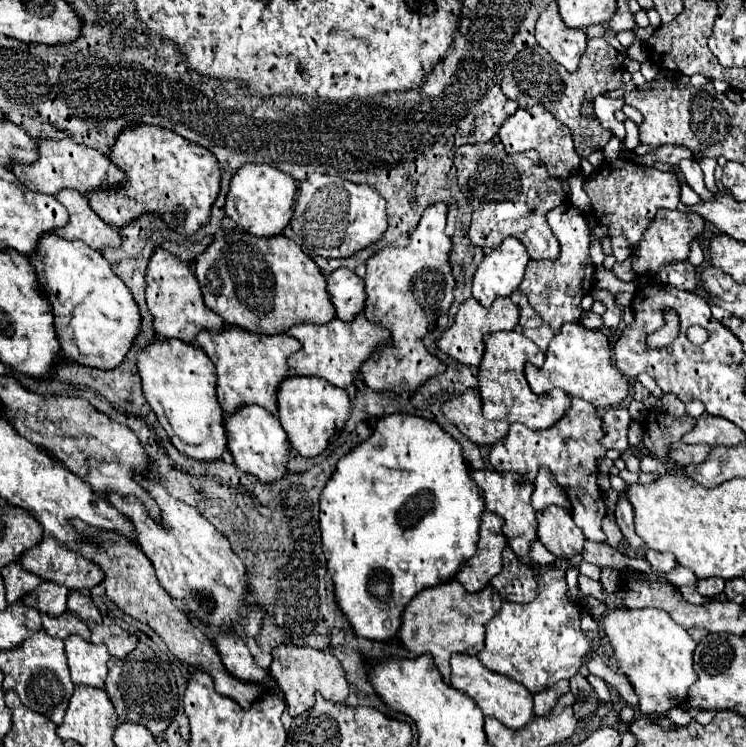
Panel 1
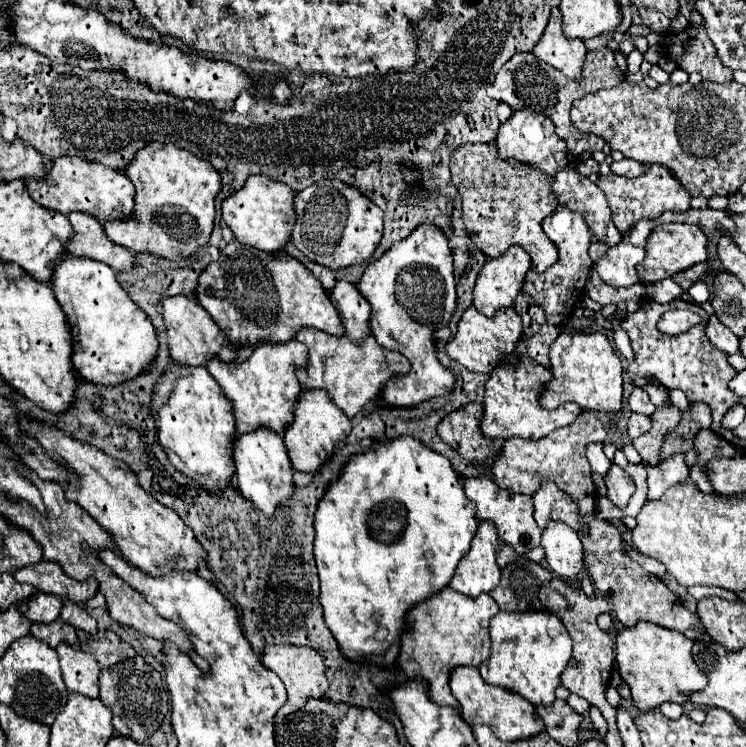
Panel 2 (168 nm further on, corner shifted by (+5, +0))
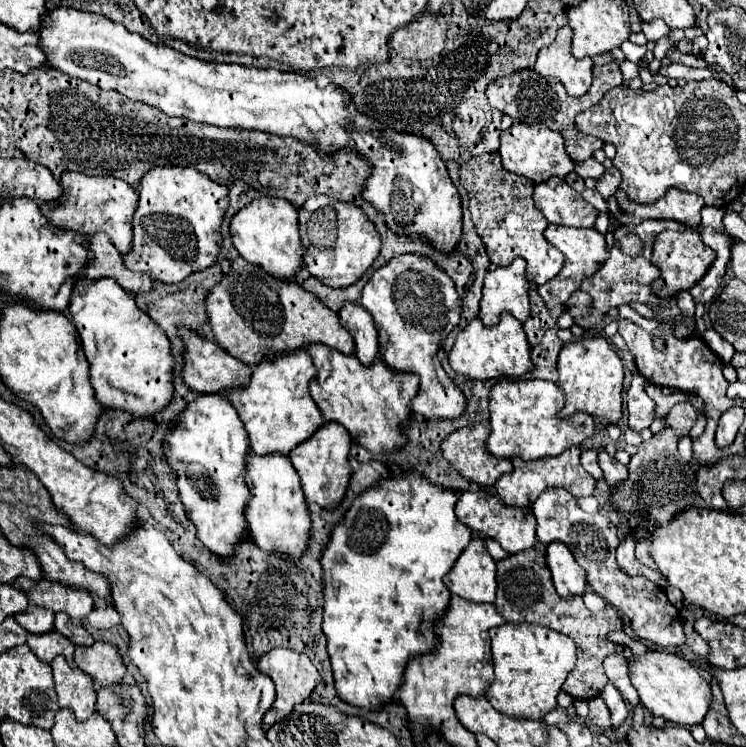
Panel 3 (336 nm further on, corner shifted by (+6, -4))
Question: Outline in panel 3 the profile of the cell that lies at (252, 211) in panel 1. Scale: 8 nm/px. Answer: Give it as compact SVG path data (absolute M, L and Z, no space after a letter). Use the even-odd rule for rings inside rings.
M261 196L249 202L231 218L229 230L233 246L245 260L263 266L263 270L275 274L277 278L293 278L299 272L303 262L301 262L301 242L297 230L297 208L285 198Z

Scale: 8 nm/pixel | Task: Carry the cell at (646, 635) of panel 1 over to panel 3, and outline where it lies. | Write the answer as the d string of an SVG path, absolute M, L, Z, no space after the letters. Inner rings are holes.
M647 650L641 656L631 656L629 676L631 684L639 692L641 706L647 708L653 716L663 716L669 722L675 722L685 728L703 722L711 702L711 686L699 674L699 670L681 656L665 650Z

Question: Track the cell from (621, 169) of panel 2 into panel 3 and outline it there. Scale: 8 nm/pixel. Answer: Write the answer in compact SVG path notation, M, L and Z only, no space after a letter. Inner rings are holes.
M613 166L613 168L605 170L603 176L597 180L597 190L601 192L603 198L609 198L609 196L619 188L619 184L621 184L621 174L619 174L619 170Z

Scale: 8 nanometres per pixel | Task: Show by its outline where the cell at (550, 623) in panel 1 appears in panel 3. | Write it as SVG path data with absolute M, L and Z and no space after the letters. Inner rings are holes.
M513 624L491 628L491 652L495 679L487 690L487 698L499 712L507 712L517 718L543 718L557 708L557 694L567 674L575 666L575 644L565 634L535 624Z

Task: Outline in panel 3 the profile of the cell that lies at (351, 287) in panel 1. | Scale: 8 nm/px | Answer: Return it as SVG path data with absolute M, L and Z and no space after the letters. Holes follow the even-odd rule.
M345 302L343 308L339 310L339 320L341 320L343 328L349 330L349 334L355 340L355 352L353 354L363 364L371 364L377 356L377 350L379 350L377 330L375 330L371 314L361 304Z

